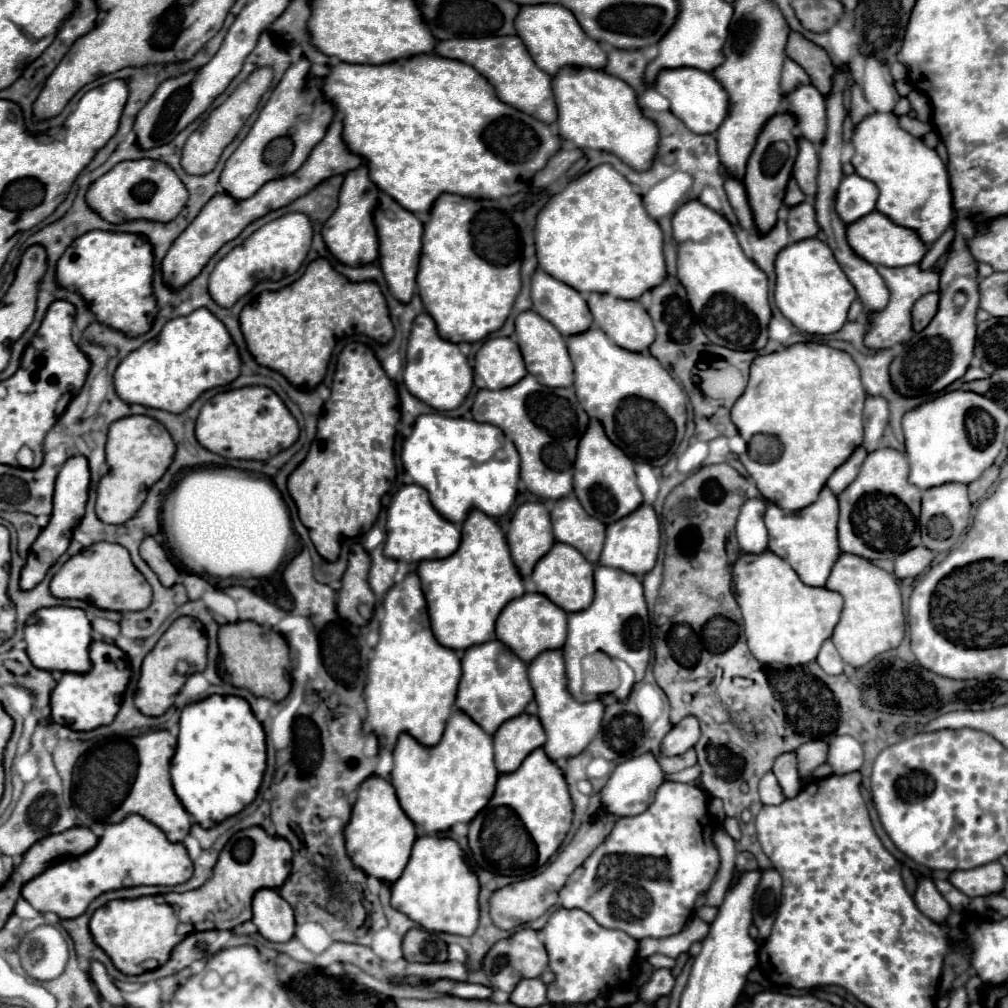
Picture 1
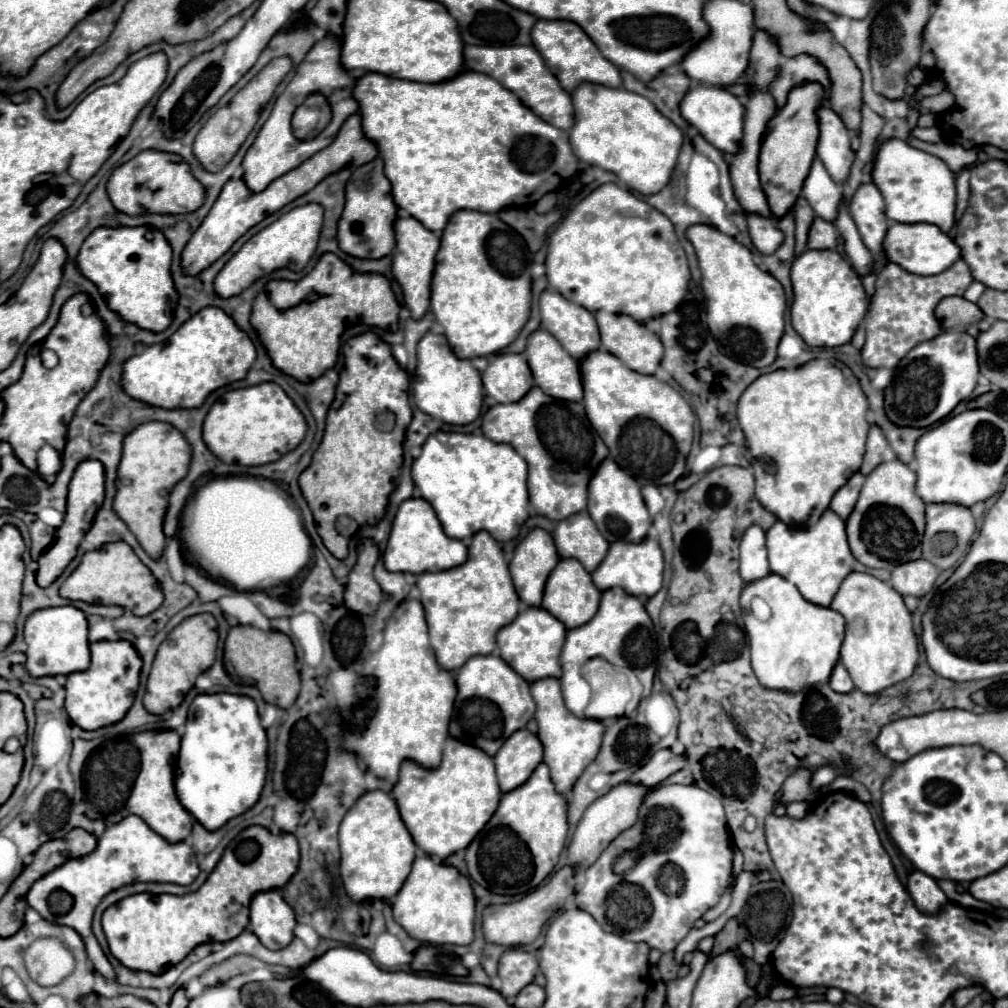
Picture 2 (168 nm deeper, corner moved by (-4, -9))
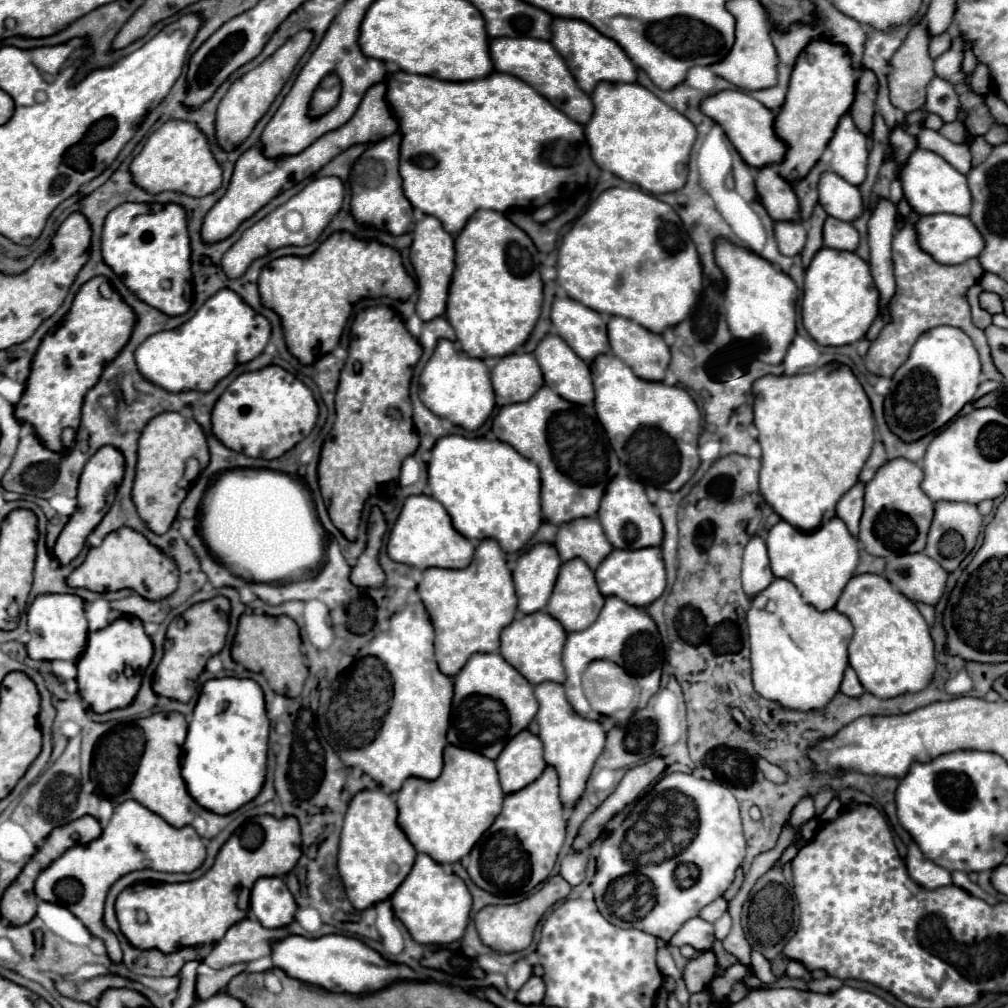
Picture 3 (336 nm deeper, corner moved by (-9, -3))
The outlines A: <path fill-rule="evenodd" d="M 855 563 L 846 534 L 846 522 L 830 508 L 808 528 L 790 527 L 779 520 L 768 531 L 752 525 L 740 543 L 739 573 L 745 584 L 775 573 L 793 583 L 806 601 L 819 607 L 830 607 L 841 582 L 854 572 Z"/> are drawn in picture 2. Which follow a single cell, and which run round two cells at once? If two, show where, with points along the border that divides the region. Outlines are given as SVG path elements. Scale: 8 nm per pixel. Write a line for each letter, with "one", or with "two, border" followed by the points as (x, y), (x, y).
A: two, border (766, 531), (765, 548), (771, 572)

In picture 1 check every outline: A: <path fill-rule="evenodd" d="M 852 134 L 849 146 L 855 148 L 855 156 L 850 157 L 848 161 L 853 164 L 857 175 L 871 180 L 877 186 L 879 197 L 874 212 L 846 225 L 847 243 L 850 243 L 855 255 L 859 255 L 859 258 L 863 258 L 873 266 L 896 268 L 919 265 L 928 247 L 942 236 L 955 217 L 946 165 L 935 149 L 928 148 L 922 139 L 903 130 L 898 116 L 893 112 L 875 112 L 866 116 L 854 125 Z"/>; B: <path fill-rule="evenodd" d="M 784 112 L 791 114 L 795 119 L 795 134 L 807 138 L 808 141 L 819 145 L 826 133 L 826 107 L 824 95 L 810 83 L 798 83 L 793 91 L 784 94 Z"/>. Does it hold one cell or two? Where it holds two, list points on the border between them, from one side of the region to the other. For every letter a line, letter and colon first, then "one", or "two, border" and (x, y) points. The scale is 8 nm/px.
A: two, border (875, 211), (884, 213), (898, 225), (912, 229), (927, 247)
B: one

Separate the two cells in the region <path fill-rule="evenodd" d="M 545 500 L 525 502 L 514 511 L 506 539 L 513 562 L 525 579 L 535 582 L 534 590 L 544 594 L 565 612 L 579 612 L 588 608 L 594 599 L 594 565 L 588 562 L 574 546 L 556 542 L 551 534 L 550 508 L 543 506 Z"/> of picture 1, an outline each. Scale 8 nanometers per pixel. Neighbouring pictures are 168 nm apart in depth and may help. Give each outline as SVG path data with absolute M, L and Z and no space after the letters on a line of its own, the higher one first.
M545 500L521 504L505 529L511 557L525 579L556 541L551 534L550 508L544 504Z
M564 542L553 543L551 550L537 561L528 580L535 582L533 588L537 593L544 594L567 613L585 610L594 599L594 565Z

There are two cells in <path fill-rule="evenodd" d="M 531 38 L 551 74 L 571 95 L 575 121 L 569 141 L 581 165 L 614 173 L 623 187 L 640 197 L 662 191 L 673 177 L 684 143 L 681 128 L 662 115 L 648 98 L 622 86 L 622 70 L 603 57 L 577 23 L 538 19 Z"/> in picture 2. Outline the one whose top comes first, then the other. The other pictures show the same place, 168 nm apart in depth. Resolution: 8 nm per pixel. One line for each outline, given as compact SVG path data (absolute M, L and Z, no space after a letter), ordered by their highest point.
M538 19L531 31L532 45L543 56L544 63L559 80L564 91L572 93L580 83L595 83L605 87L621 88L622 70L605 59L589 35L572 21Z
M584 82L570 95L575 121L569 141L581 165L614 173L623 187L640 197L662 191L673 177L684 143L681 128L662 115L648 98L627 91L623 86L611 88Z

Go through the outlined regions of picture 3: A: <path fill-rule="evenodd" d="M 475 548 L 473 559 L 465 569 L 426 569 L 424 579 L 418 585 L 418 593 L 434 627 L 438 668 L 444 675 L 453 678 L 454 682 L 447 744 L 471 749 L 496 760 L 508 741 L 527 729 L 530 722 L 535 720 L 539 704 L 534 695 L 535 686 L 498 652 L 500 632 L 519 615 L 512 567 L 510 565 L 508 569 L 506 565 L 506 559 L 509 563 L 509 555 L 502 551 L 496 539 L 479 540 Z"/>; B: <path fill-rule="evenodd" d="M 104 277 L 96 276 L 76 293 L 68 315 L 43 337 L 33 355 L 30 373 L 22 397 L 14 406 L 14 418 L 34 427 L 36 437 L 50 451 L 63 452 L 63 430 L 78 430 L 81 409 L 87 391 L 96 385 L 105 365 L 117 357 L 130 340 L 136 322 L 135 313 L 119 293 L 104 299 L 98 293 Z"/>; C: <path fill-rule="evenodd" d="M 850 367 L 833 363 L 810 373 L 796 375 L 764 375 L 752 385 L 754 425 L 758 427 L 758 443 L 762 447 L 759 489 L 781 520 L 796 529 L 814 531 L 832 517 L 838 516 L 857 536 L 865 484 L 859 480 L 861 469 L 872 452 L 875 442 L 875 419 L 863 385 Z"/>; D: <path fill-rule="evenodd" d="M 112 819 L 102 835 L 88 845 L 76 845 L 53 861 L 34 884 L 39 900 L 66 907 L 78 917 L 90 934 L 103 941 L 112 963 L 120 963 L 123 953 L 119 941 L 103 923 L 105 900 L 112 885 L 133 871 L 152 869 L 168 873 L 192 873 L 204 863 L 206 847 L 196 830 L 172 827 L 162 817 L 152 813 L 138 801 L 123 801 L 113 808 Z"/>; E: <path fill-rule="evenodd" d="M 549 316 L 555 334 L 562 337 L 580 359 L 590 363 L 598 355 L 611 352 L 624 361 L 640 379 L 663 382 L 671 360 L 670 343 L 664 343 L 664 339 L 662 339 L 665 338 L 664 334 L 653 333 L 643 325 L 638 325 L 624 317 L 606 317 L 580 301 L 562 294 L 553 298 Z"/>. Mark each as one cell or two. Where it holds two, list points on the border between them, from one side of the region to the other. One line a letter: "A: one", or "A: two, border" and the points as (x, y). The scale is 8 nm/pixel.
A: two, border (497, 651), (474, 652), (452, 677)
B: one
C: two, border (858, 479), (835, 504), (836, 515)
D: one
E: two, border (607, 317), (606, 333), (611, 351)

